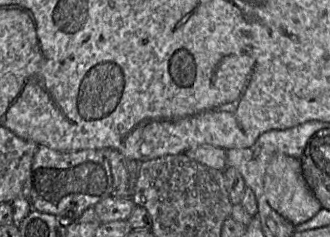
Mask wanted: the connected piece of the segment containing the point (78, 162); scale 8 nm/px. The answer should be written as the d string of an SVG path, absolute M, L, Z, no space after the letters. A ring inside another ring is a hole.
M39 145L34 154L27 200L33 210L57 216L62 221L77 221L88 208L112 196L113 178L108 150L85 149L65 152Z

